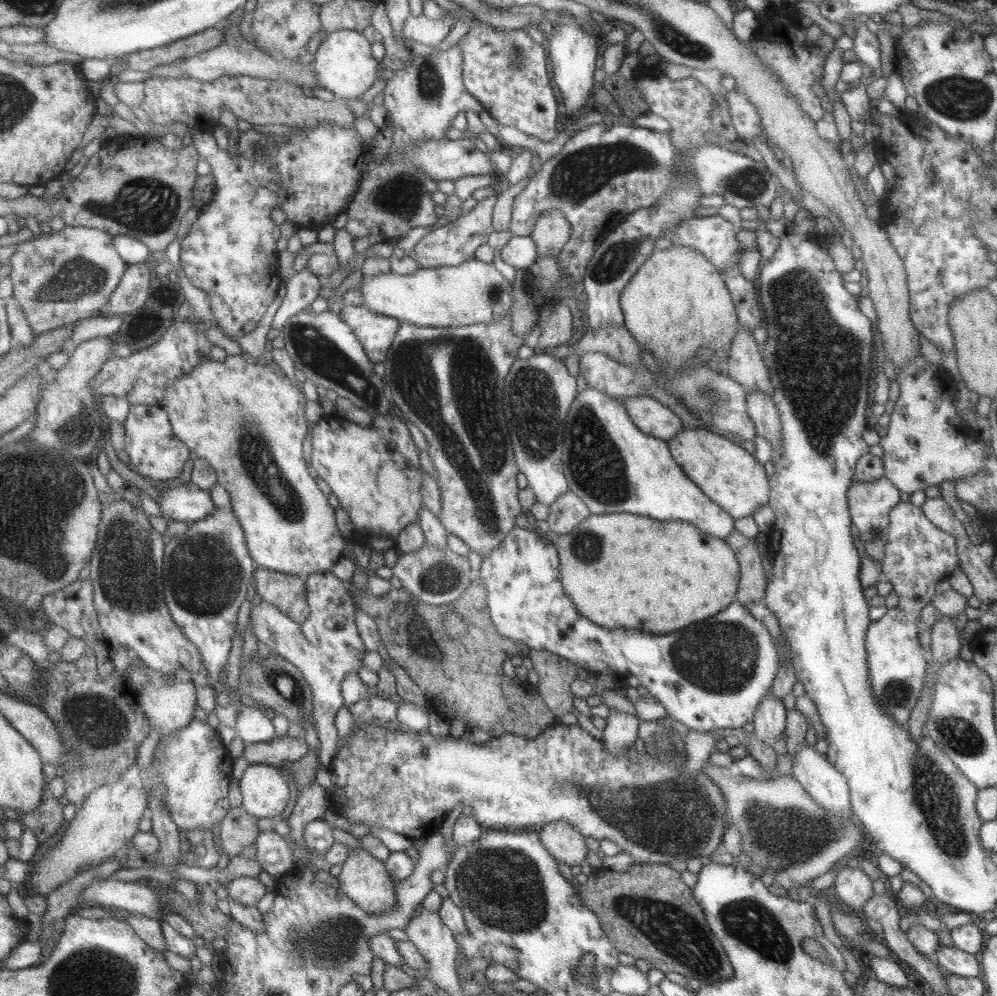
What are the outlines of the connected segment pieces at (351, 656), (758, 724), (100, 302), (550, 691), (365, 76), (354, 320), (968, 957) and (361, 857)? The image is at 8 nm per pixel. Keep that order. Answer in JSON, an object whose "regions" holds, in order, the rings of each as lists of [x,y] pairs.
{"regions":[[[[330,570],[308,574],[304,579],[304,592],[309,609],[309,615],[305,622],[297,623],[291,621],[283,613],[277,611],[277,607],[273,607],[273,605],[267,602],[256,600],[254,601],[253,610],[250,610],[248,625],[251,627],[257,642],[263,643],[269,651],[287,659],[289,663],[297,667],[303,674],[303,679],[309,685],[312,693],[312,720],[317,739],[320,741],[319,755],[327,758],[338,752],[336,748],[338,738],[333,725],[333,718],[343,702],[340,684],[347,674],[351,672],[357,674],[357,668],[362,666],[361,658],[367,650],[364,648],[361,638],[359,638],[354,623],[356,607],[349,592],[351,588],[350,581],[337,579]]],[[[767,694],[759,701],[752,718],[752,732],[763,745],[771,747],[784,732],[786,711],[781,699]]],[[[65,225],[60,231],[51,230],[51,233],[42,233],[39,237],[16,244],[10,258],[12,271],[9,276],[13,282],[13,294],[33,334],[48,333],[57,327],[74,324],[80,318],[99,314],[127,268],[113,248],[111,239],[112,236],[102,230]]],[[[529,649],[527,657],[531,659],[533,670],[539,678],[537,690],[546,707],[555,717],[573,712],[574,696],[570,686],[573,680],[578,679],[578,667],[546,651]]],[[[351,30],[330,32],[319,43],[314,59],[308,64],[319,87],[329,90],[338,100],[361,98],[362,94],[376,80],[378,63],[371,57],[370,42],[361,33]]],[[[344,304],[338,315],[357,337],[367,358],[373,363],[383,364],[401,322],[389,316],[371,313],[362,305]]],[[[937,945],[933,960],[957,976],[976,977],[979,974],[979,962],[977,962],[975,955],[963,952],[955,946]]],[[[350,849],[347,858],[342,862],[340,873],[337,876],[340,890],[347,895],[357,906],[368,915],[383,914],[396,908],[396,897],[393,890],[394,880],[387,872],[383,861],[373,858],[363,850]]]]}

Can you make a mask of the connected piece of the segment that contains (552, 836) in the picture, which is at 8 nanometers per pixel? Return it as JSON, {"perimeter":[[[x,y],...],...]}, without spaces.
{"perimeter":[[[557,819],[544,824],[538,830],[538,837],[547,852],[556,861],[580,865],[588,853],[583,842],[583,835],[570,825],[570,822]]]}

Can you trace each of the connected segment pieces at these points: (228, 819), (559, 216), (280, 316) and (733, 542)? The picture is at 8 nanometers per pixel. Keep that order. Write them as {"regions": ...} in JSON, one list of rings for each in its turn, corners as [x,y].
{"regions":[[[[241,805],[230,808],[219,823],[221,852],[231,858],[254,844],[259,831],[257,821],[258,818],[247,813]]],[[[559,210],[539,215],[530,232],[537,257],[556,257],[570,237],[570,224]]],[[[301,267],[287,278],[285,296],[272,318],[270,327],[281,331],[289,316],[308,309],[308,305],[318,296],[322,282],[321,278]]],[[[734,528],[724,541],[734,552],[739,567],[735,600],[744,607],[747,603],[763,601],[766,579],[759,557],[761,552],[756,547],[754,538],[747,538]]]]}

